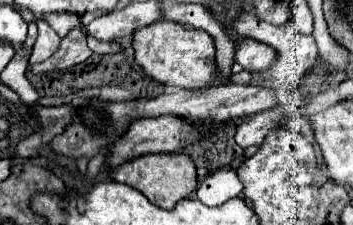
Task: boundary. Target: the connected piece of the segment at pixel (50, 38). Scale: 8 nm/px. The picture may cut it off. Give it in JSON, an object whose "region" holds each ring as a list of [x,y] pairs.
{"region":[[[37,22],[39,28],[39,36],[37,42],[33,46],[33,54],[28,61],[30,65],[39,63],[39,60],[45,60],[49,54],[55,52],[55,48],[59,48],[59,34],[55,34],[47,22]]]}

